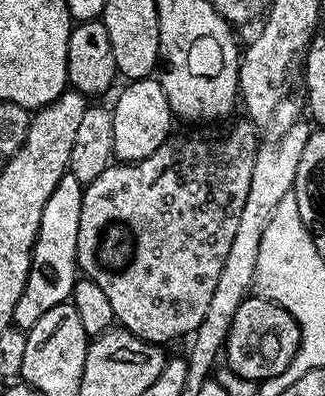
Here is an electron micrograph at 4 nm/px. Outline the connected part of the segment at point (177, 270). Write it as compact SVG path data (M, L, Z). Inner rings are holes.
M250 119L242 120L224 137L215 137L212 141L206 141L203 137L172 135L165 143L161 143L161 147L157 147L157 151L153 151L153 155L137 163L112 163L84 188L75 259L82 276L88 281L97 283L97 287L105 291L109 307L113 307L115 312L115 321L126 332L146 341L168 343L167 341L175 341L178 337L186 338L194 334L197 327L201 327L201 319L205 319L205 311L209 311L209 303L213 299L213 290L217 288L217 278L221 276L221 271L225 267L225 255L229 255L229 247L233 247L233 239L237 236L237 226L241 220L241 210L245 208L245 198L249 195L249 182L253 179L253 163L261 140L260 134L255 134L257 132L255 122Z

